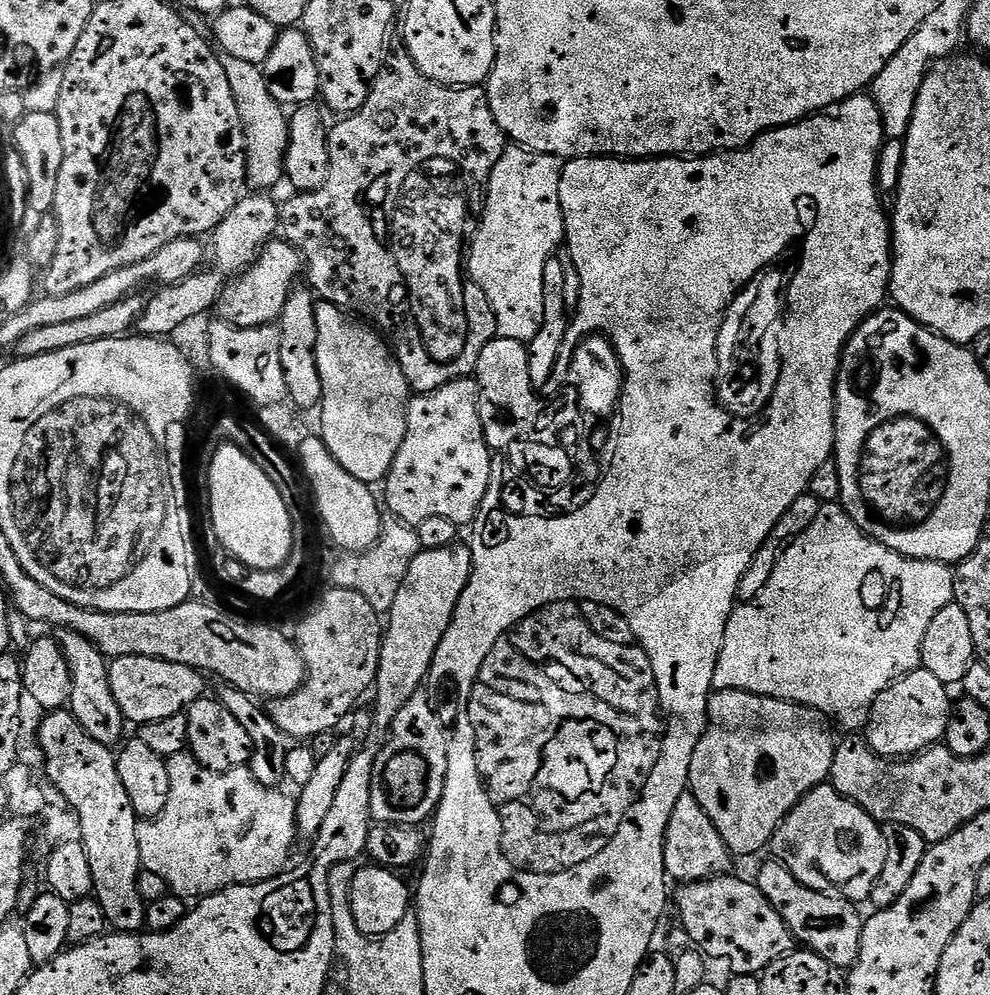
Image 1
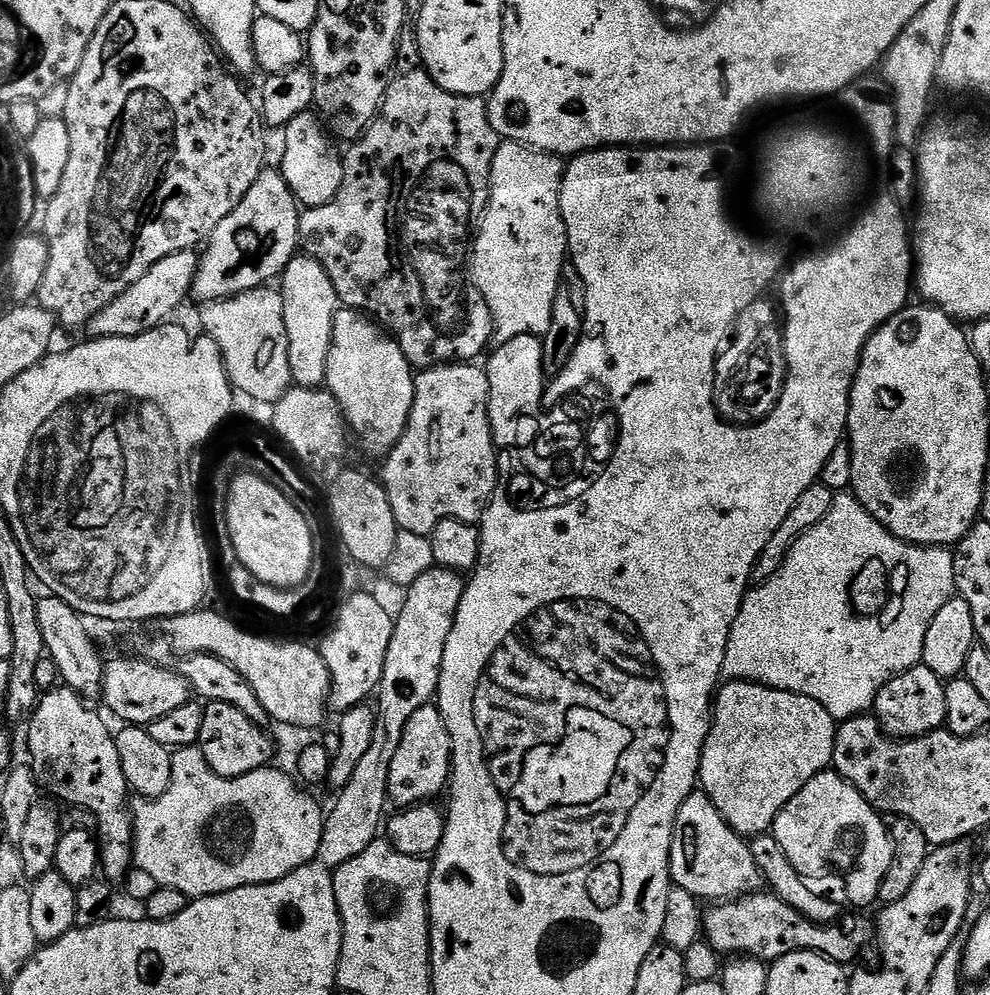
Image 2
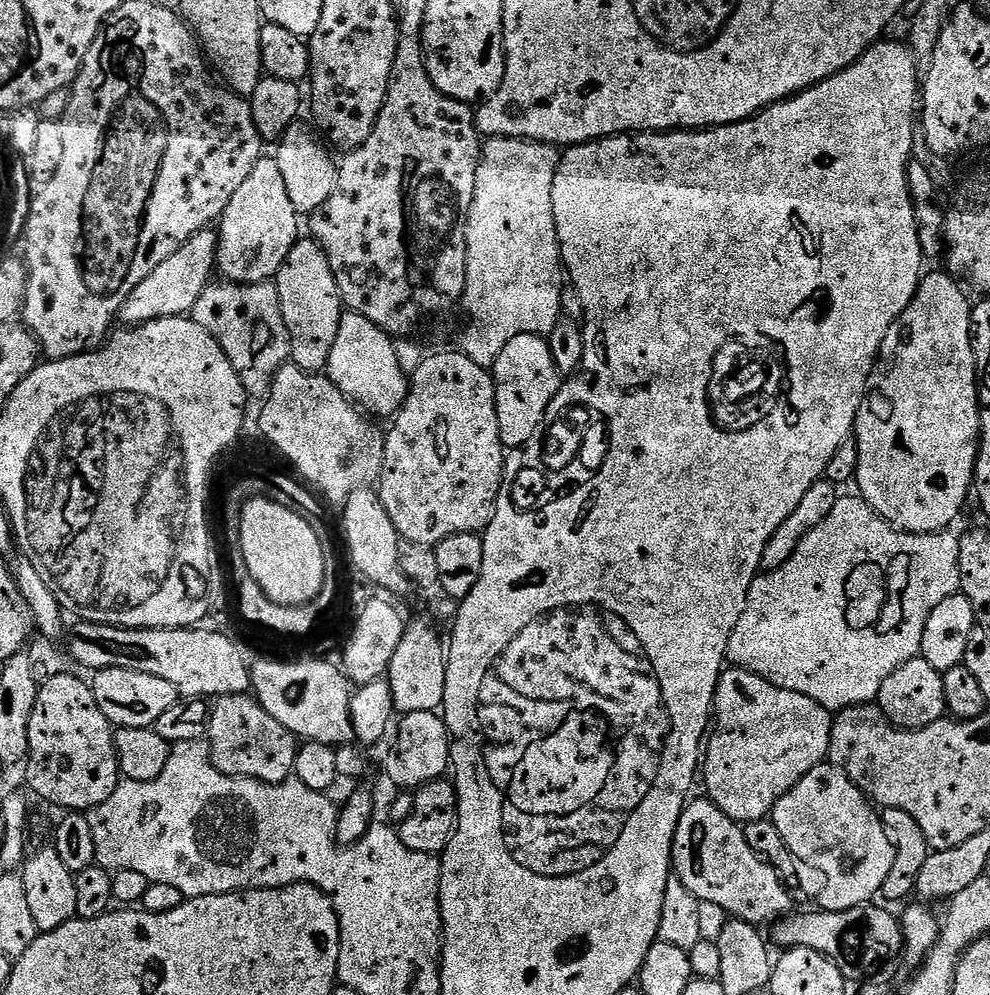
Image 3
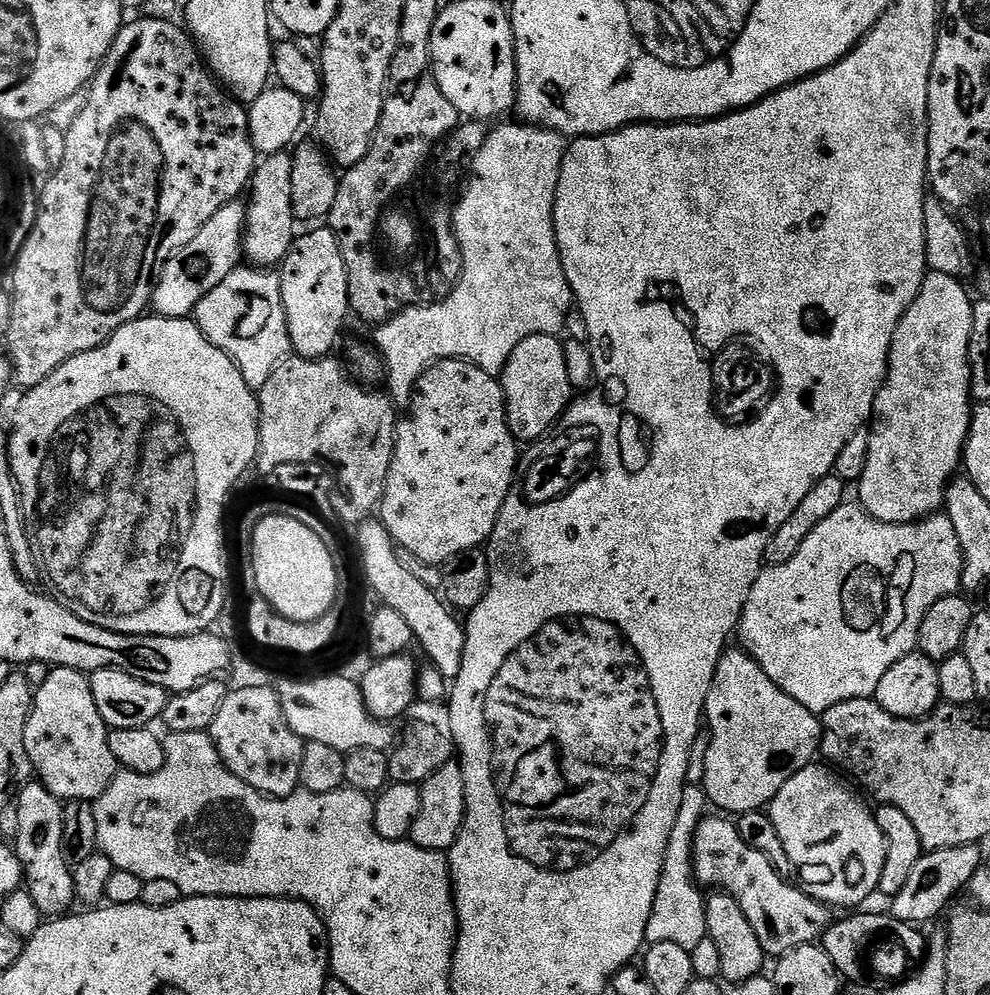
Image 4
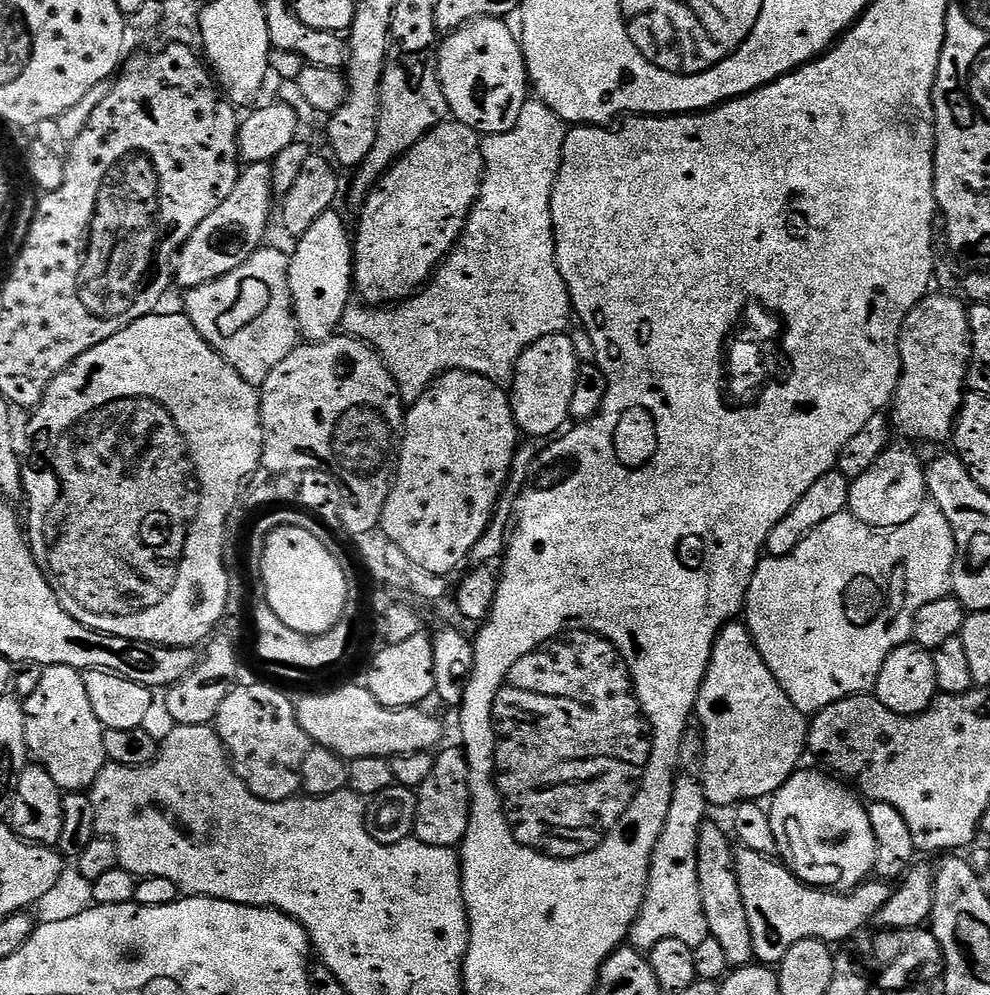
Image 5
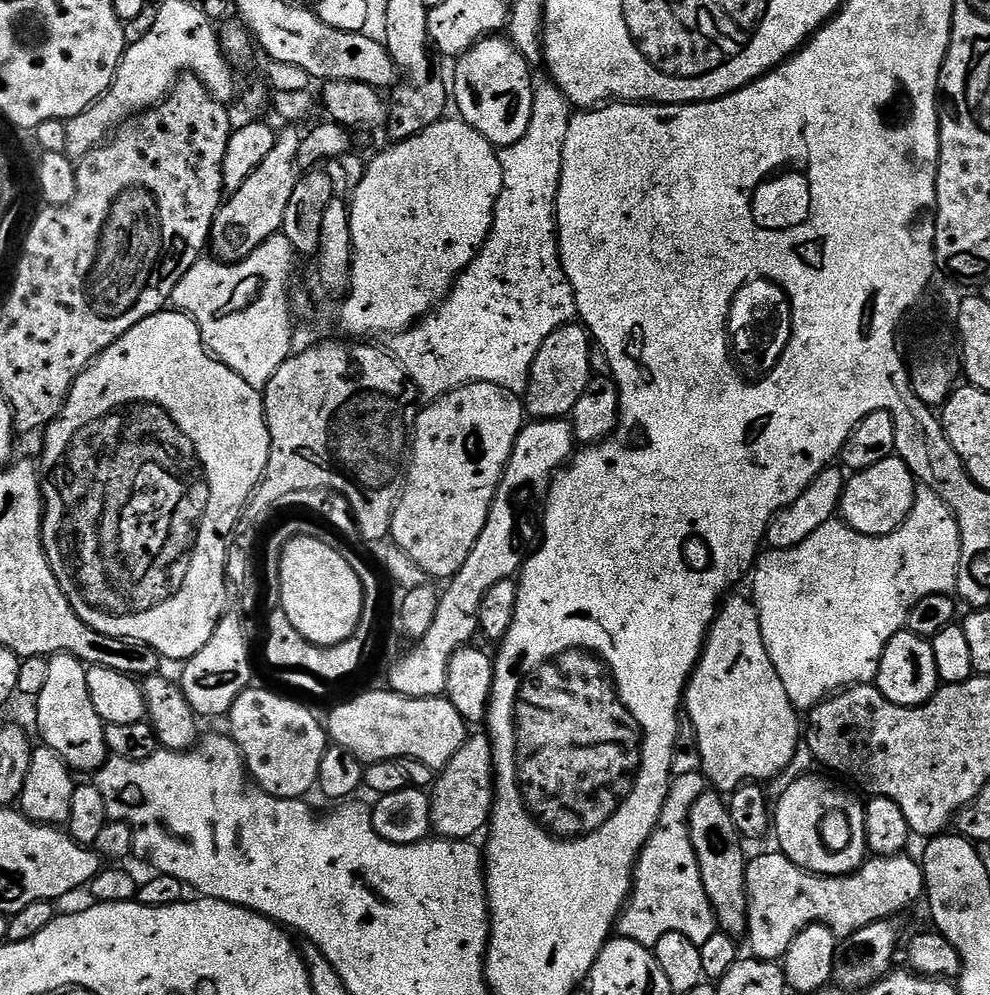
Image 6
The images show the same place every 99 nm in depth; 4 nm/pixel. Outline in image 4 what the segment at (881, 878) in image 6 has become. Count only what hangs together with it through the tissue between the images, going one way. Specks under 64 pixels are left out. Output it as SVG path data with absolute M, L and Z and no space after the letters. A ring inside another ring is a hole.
M723 815L711 816L701 820L696 833L692 835L692 870L696 873L697 884L708 890L725 892L727 896L734 898L734 902L738 902L738 906L742 906L742 914L746 914L746 922L754 926L754 934L758 934L758 942L762 942L762 950L769 957L779 958L803 944L817 943L834 920L829 905L822 904L813 896L809 896L803 887L795 888L794 885L788 884L792 882L781 876L778 870L774 870L774 866L762 852L742 842L742 834L738 834L735 823L731 819Z

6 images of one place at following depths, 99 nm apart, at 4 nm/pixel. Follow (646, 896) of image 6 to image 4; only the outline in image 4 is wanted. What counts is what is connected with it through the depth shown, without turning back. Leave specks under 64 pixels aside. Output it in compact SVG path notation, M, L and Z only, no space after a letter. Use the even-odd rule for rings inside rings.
M685 787L682 794L682 806L678 810L678 822L670 830L670 842L664 855L664 869L658 882L658 894L650 910L650 922L646 926L645 941L648 944L674 942L678 946L691 949L698 942L708 939L706 926L705 893L696 882L696 873L692 870L692 835L696 833L701 820L705 819L704 804L706 797L703 787Z

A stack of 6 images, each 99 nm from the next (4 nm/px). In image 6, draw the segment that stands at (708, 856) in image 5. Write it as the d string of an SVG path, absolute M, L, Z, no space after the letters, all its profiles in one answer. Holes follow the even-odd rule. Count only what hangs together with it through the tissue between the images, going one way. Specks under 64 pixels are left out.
M715 790L703 792L690 810L688 829L694 854L698 858L698 870L702 874L702 886L716 915L717 929L733 938L743 937L748 930L748 891L744 877L745 841L734 826L734 818L730 818L725 797Z

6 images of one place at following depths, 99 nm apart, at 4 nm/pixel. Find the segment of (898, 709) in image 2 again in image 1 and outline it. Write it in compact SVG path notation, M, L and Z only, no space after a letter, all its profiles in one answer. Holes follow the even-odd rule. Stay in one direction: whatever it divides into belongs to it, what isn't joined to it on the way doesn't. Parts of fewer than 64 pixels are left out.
M921 666L909 676L903 676L901 680L895 680L890 687L882 690L878 698L872 703L872 709L868 715L866 725L866 739L868 745L880 756L889 758L911 758L930 748L939 745L946 734L948 725L948 713L950 711L950 699L948 700L949 689L934 674L930 674Z

